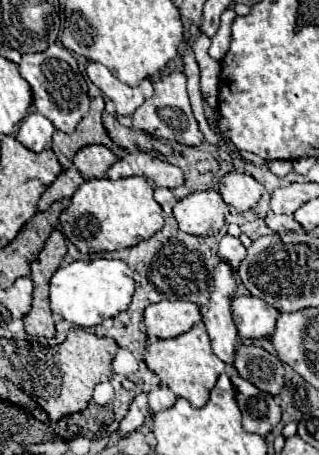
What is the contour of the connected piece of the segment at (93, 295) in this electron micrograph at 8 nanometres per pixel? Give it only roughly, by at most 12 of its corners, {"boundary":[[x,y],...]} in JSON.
{"boundary":[[76,260],[54,272],[50,308],[96,326],[130,306],[122,260]]}

